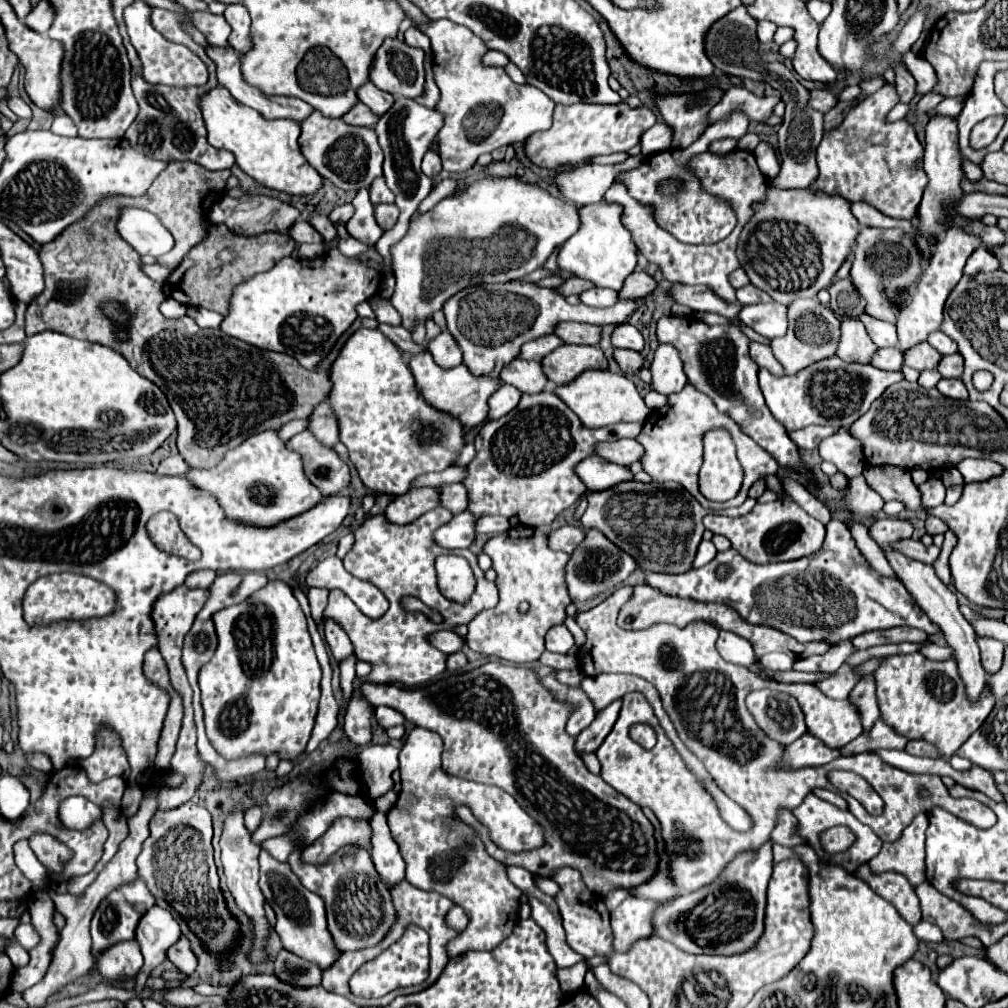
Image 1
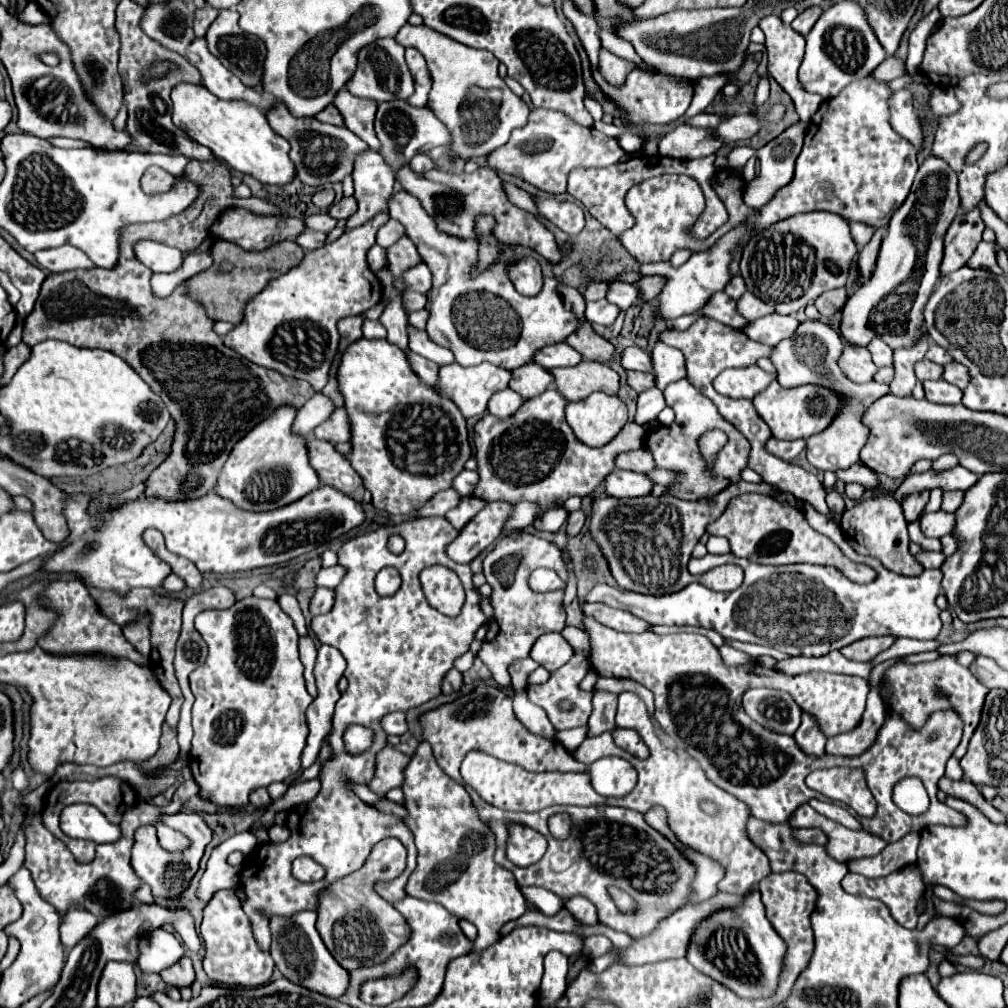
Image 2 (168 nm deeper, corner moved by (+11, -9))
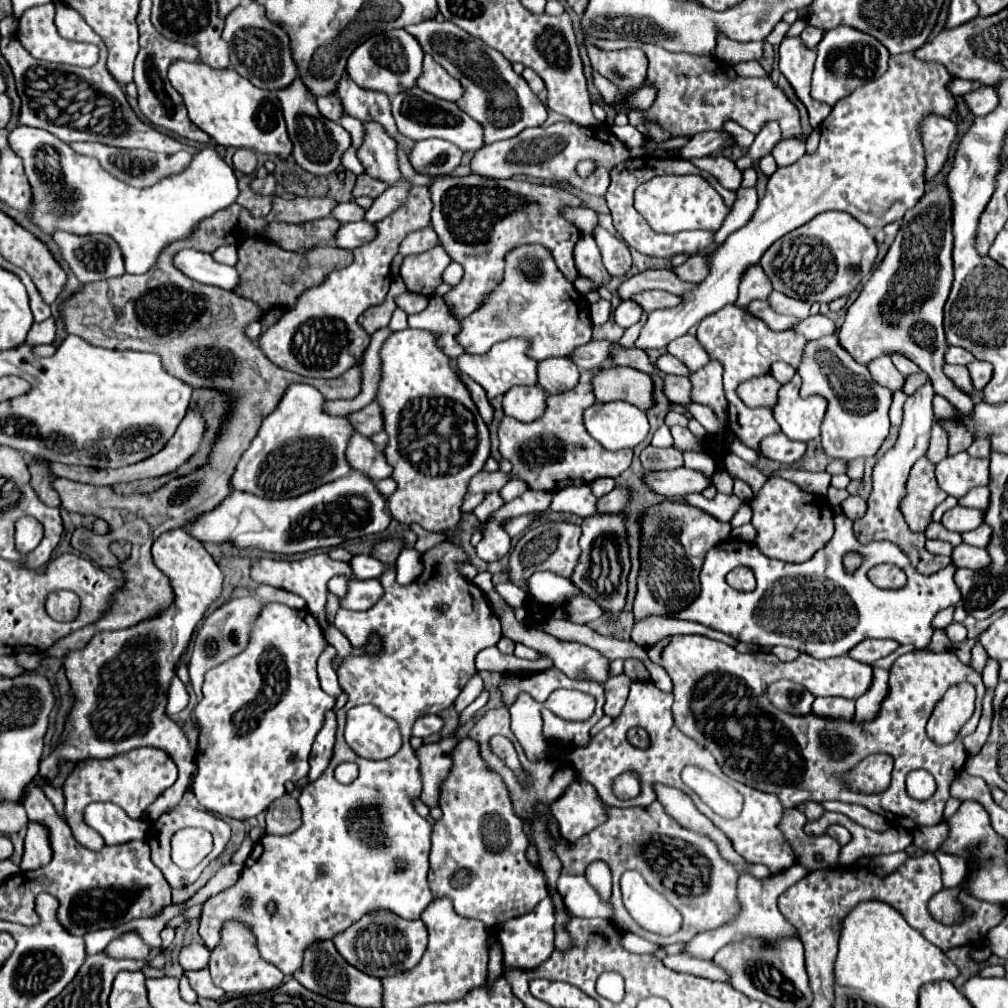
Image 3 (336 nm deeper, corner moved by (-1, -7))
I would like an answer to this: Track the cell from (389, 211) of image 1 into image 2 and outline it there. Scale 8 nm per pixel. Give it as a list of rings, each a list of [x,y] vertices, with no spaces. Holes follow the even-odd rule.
[[[390,219],[380,231],[378,231],[378,245],[380,247],[384,247],[384,249],[388,249],[390,245],[394,245],[400,237],[404,237],[406,235],[406,229],[400,225],[400,223],[396,223],[396,219]]]

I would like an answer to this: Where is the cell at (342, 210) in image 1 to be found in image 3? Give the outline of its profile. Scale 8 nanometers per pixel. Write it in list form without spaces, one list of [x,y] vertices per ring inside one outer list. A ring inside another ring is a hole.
[[[360,175],[358,177],[358,181],[356,181],[356,187],[354,187],[354,191],[352,191],[352,195],[354,195],[354,199],[358,199],[358,197],[370,197],[370,199],[376,199],[382,191],[386,189],[386,185],[382,183],[382,181],[376,181],[376,179],[372,179],[370,175]]]

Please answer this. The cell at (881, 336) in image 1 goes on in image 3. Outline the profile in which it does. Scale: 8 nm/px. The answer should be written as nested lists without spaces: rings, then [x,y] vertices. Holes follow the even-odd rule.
[[[890,355],[890,359],[892,359],[892,363],[896,365],[896,369],[902,373],[902,375],[910,375],[910,373],[916,373],[916,371],[920,371],[912,361],[908,361],[904,355]]]

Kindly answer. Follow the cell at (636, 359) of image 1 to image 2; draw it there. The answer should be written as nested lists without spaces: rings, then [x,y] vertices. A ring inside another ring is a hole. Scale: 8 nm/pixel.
[[[628,371],[628,385],[632,389],[636,389],[638,393],[650,389],[656,385],[656,377],[654,373],[640,373],[640,371]]]

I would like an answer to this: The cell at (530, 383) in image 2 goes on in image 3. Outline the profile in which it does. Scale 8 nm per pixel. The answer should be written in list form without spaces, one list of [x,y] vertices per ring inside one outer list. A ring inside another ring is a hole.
[[[562,357],[562,359],[544,359],[538,363],[538,385],[546,389],[546,393],[564,393],[578,383],[578,367]]]

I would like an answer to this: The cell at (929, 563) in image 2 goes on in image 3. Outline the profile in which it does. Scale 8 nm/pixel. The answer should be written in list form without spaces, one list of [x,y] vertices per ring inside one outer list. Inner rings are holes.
[[[960,543],[958,547],[954,547],[950,559],[952,559],[952,565],[956,565],[956,567],[968,567],[968,569],[976,569],[976,571],[990,565],[990,557],[988,557],[986,549],[978,549],[978,547],[972,547],[966,543]]]

